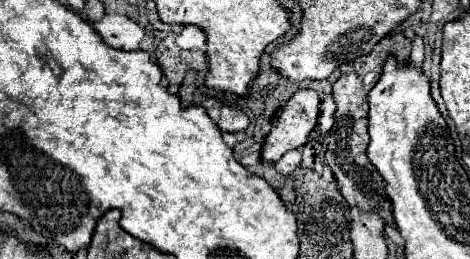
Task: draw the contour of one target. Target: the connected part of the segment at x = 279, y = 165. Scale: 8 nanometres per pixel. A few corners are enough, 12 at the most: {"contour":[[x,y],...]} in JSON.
{"contour":[[301,151],[285,153],[275,169],[289,175],[301,163]]}

